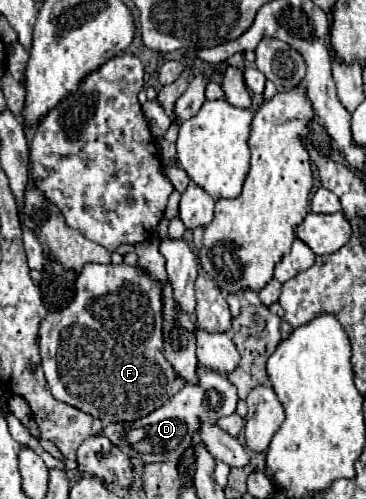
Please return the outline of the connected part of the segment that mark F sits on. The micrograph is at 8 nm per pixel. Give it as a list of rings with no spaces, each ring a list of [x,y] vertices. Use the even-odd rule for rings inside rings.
[[[159,239],[143,241],[137,245],[139,267],[99,265],[87,263],[77,279],[77,293],[69,307],[49,313],[41,321],[39,349],[45,379],[57,401],[73,405],[107,423],[137,421],[157,407],[161,407],[173,395],[173,383],[177,379],[171,363],[163,355],[161,335],[161,289],[165,285],[165,263],[159,255]]]

